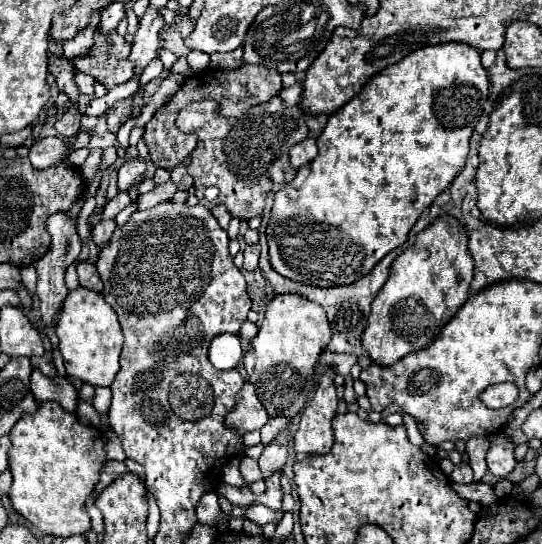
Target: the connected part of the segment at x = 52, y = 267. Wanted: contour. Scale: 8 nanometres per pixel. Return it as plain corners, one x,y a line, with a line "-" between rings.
56,212
56,216
50,216
48,218
48,234
52,238
52,244
50,244
50,250
48,254
44,254
38,262
36,262
36,274
38,274
38,288
34,292
34,298
32,298
32,306
30,310
26,310
24,306
16,304
18,308
22,308
32,326
34,328
42,328
44,334
46,334
46,328
54,326
54,316
60,312
60,306
68,294
68,288
66,288
66,268
70,264
76,262
78,254
80,254
80,238
76,234
76,218
70,218
68,212

